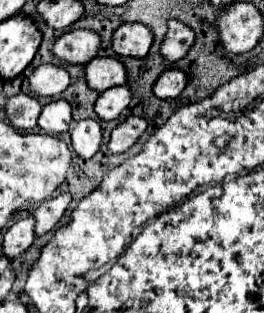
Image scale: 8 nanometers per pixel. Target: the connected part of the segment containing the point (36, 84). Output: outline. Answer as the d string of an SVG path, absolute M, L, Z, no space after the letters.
M41 65L33 71L33 75L29 77L29 89L35 93L35 95L59 95L63 93L71 83L71 77L67 73L65 67L59 67L59 65Z

